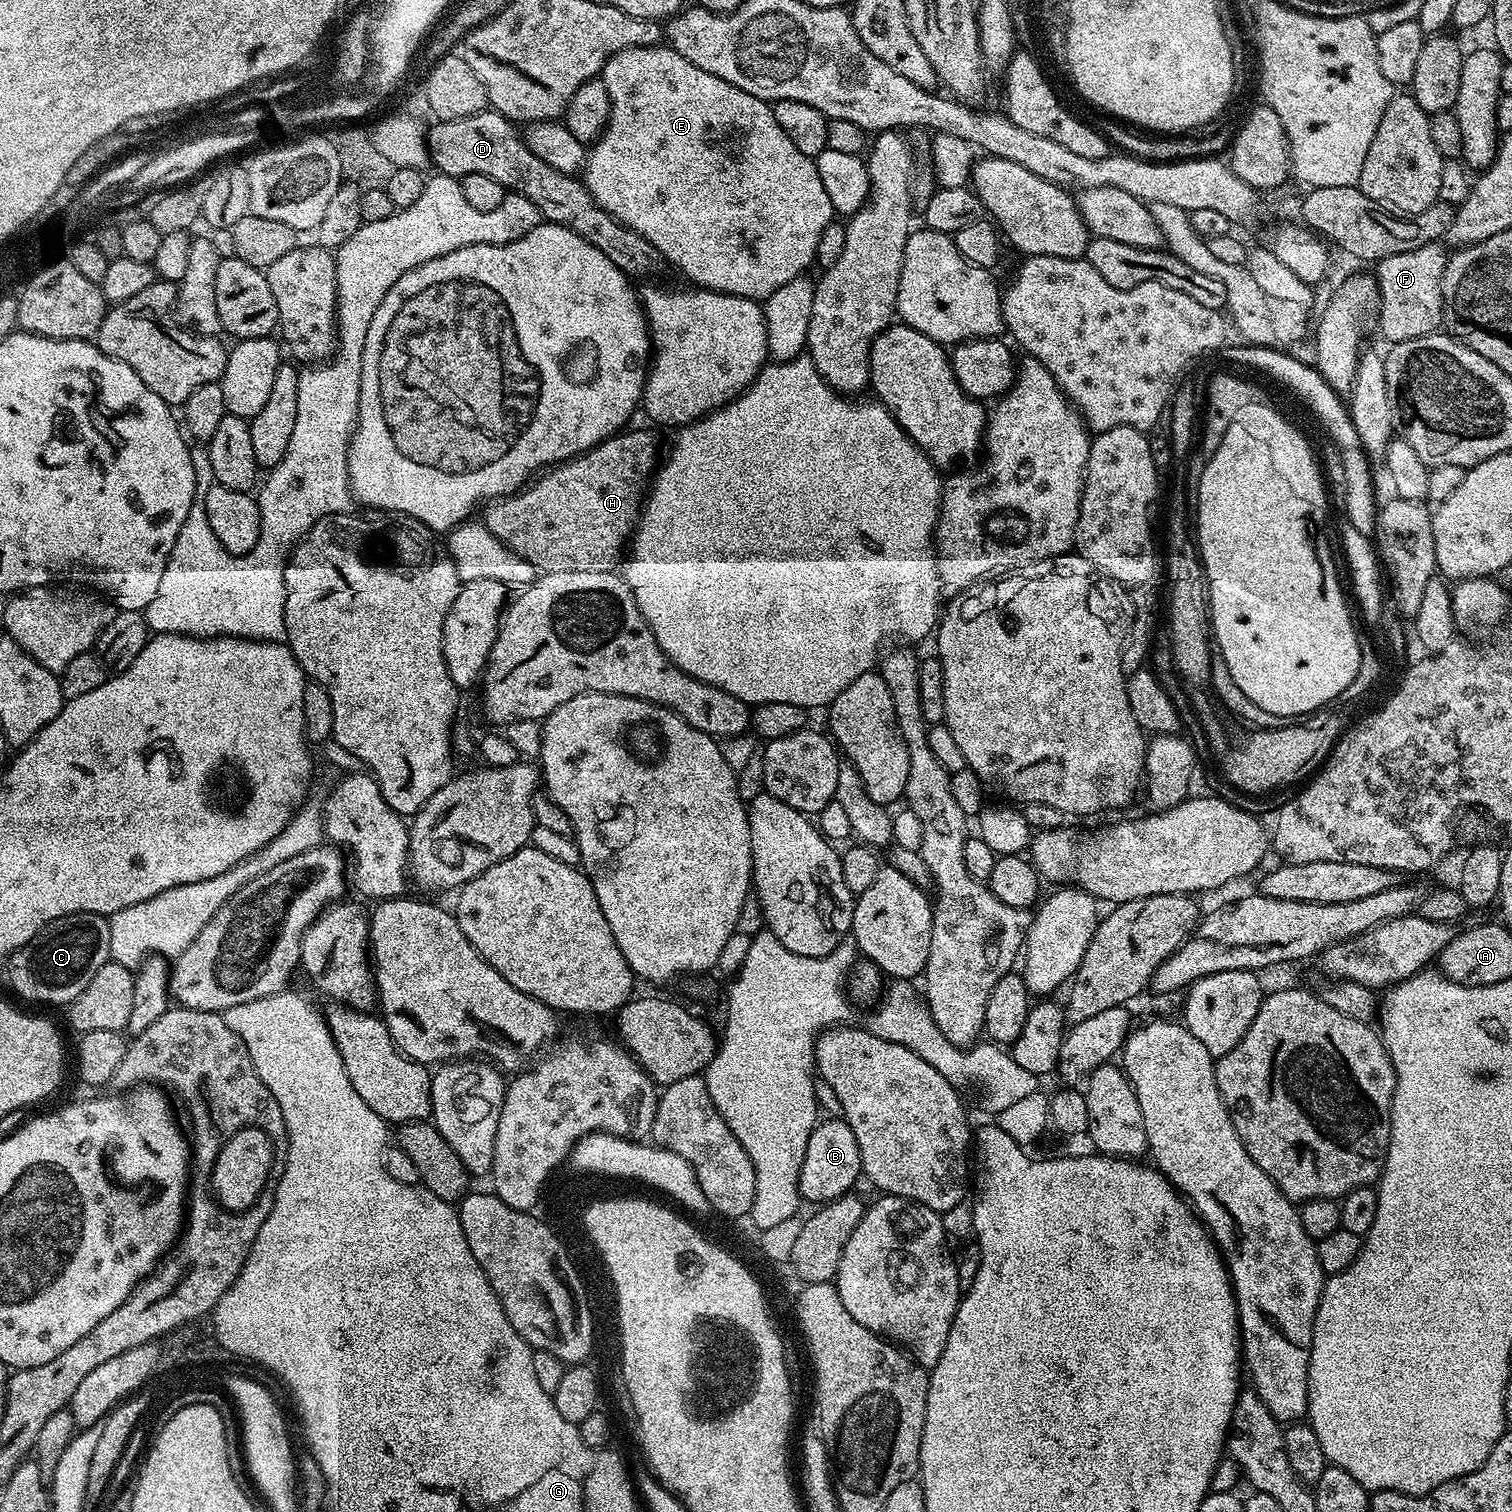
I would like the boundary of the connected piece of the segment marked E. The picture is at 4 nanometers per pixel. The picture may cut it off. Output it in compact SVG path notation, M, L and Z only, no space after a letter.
M651 44L641 48L627 48L621 52L615 52L604 64L602 79L606 86L606 94L610 94L610 118L599 140L595 141L587 149L586 159L582 167L582 183L588 187L588 193L594 198L594 202L599 208L606 210L614 218L618 218L618 222L622 222L630 230L642 234L642 238L646 238L646 242L650 242L659 255L661 252L682 275L689 276L692 279L689 281L695 287L708 288L711 292L725 292L726 294L745 296L751 300L763 302L768 299L770 294L774 294L774 290L778 290L778 286L786 286L786 282L805 275L809 271L807 268L813 267L816 251L818 250L818 240L822 238L822 232L826 230L826 226L834 223L832 203L826 195L825 188L822 187L822 178L818 178L818 166L815 159L802 154L802 150L798 150L798 146L794 146L794 142L790 142L790 138L786 135L786 130L782 130L782 126L778 126L778 118L774 118L774 110L769 101L758 98L754 94L746 94L746 90L738 90L738 86L734 86L722 78L714 78L714 74L706 74L706 70L698 70L698 66L694 66L694 62L686 62L686 58L682 58L682 54L678 54L671 46L661 46L660 44Z

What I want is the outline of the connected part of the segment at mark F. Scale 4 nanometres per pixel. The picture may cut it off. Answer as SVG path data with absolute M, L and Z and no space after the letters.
M1439 243L1418 246L1418 250L1406 250L1406 254L1390 254L1390 258L1375 265L1376 284L1380 287L1378 329L1389 345L1431 336L1443 325L1442 270L1446 270L1449 253L1440 247Z

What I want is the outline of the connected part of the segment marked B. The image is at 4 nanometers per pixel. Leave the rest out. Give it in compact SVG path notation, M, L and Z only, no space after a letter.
M843 1118L836 1120L821 1119L816 1129L810 1134L810 1142L806 1142L806 1158L802 1158L802 1170L798 1178L800 1199L819 1206L839 1196L851 1193L856 1179L861 1179L860 1151L858 1138L854 1138L854 1130Z

